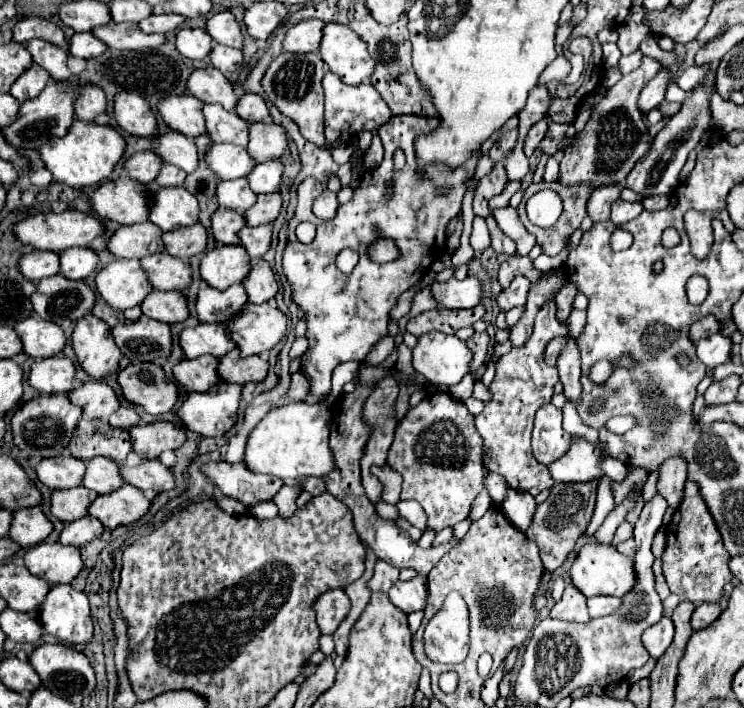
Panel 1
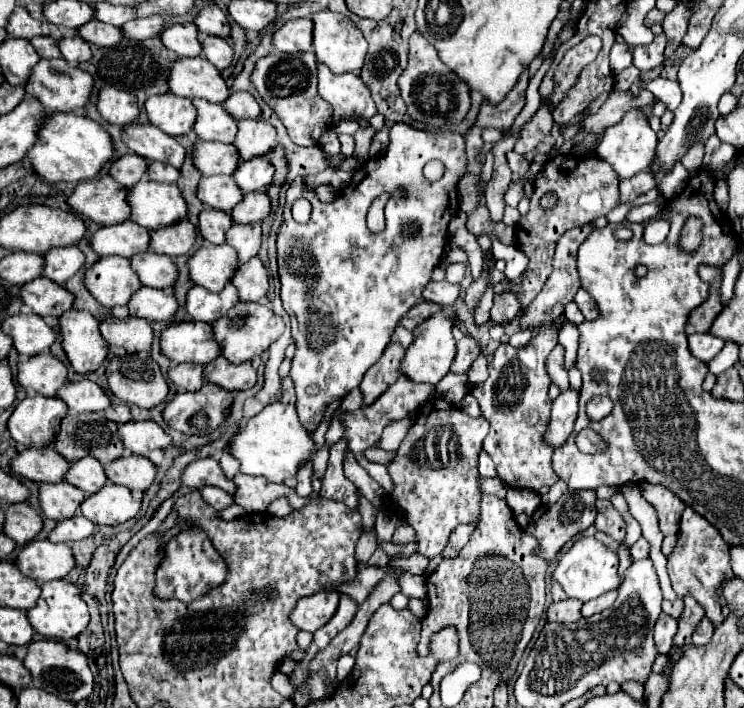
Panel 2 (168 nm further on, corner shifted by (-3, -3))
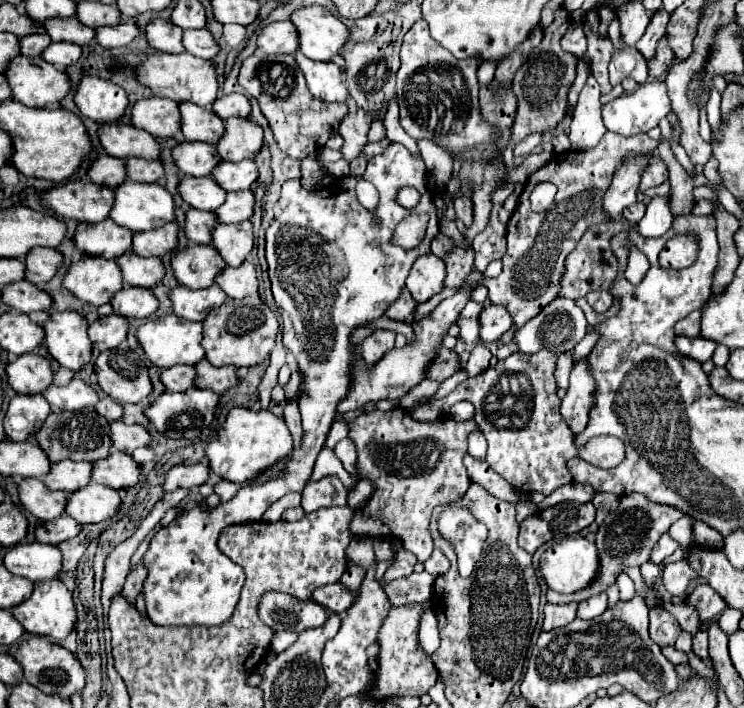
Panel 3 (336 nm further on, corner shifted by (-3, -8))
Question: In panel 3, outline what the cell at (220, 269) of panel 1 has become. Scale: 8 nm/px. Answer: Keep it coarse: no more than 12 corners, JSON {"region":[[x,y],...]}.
{"region":[[194,244],[172,258],[188,288],[210,288],[226,268],[214,246]]}

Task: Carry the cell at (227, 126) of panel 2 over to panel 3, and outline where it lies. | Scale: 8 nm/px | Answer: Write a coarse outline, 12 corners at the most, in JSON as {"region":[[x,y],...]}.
{"region":[[180,104],[182,136],[218,144],[224,122],[196,104]]}

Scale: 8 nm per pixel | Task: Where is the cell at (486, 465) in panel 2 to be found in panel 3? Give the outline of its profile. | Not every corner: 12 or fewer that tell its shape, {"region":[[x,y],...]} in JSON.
{"region":[[482,432],[470,436],[468,452],[474,460],[484,460],[488,452]]}

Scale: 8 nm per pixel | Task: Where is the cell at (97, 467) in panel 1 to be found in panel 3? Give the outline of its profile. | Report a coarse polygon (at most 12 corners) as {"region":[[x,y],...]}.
{"region":[[62,460],[44,482],[50,490],[76,492],[90,484],[90,462]]}

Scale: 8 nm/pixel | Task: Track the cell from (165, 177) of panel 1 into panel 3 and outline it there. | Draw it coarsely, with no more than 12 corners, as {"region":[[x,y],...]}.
{"region":[[130,158],[128,180],[164,182],[160,162]]}

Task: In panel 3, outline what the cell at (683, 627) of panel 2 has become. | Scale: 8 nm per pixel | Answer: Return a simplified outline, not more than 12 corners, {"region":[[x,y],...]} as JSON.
{"region":[[696,586],[686,604],[698,610],[700,624],[710,622],[726,602],[710,586]]}

